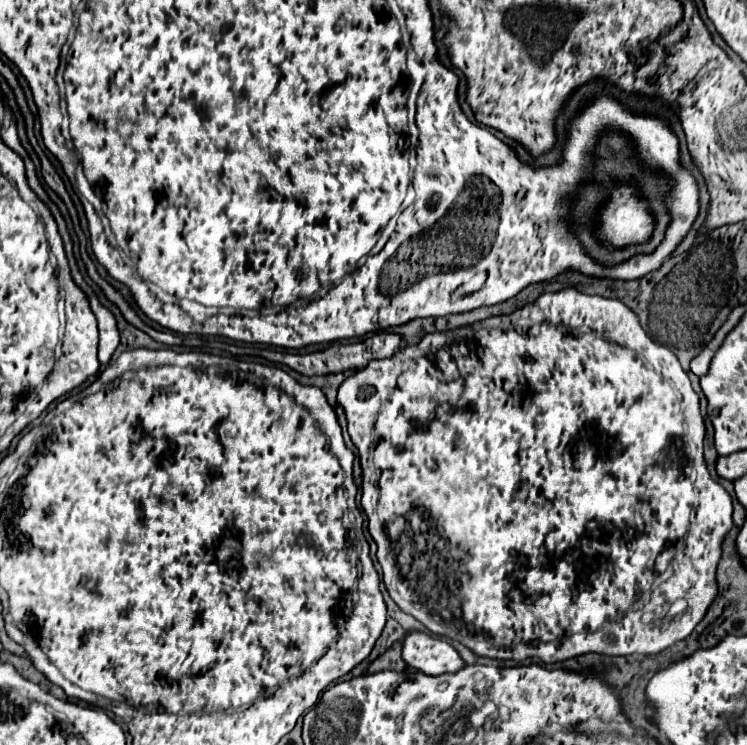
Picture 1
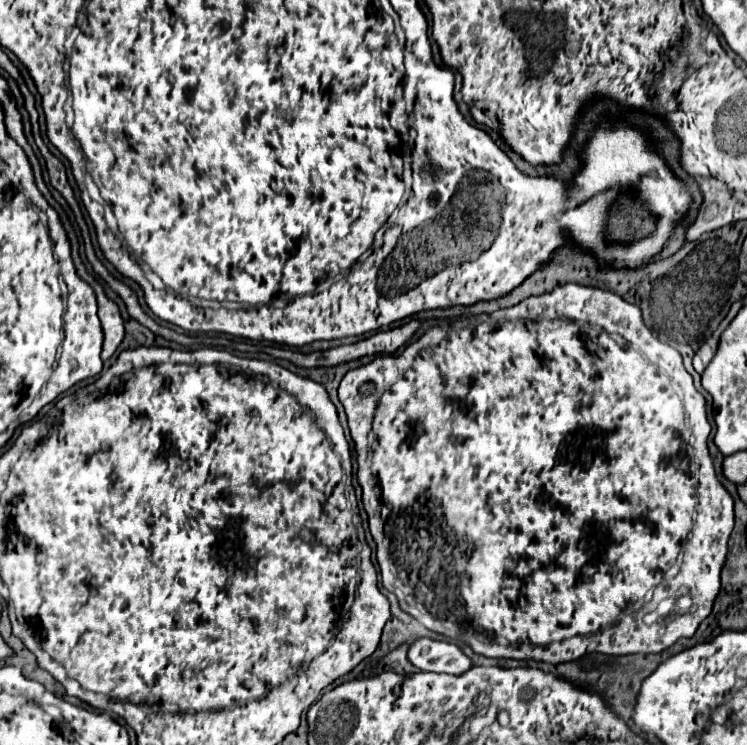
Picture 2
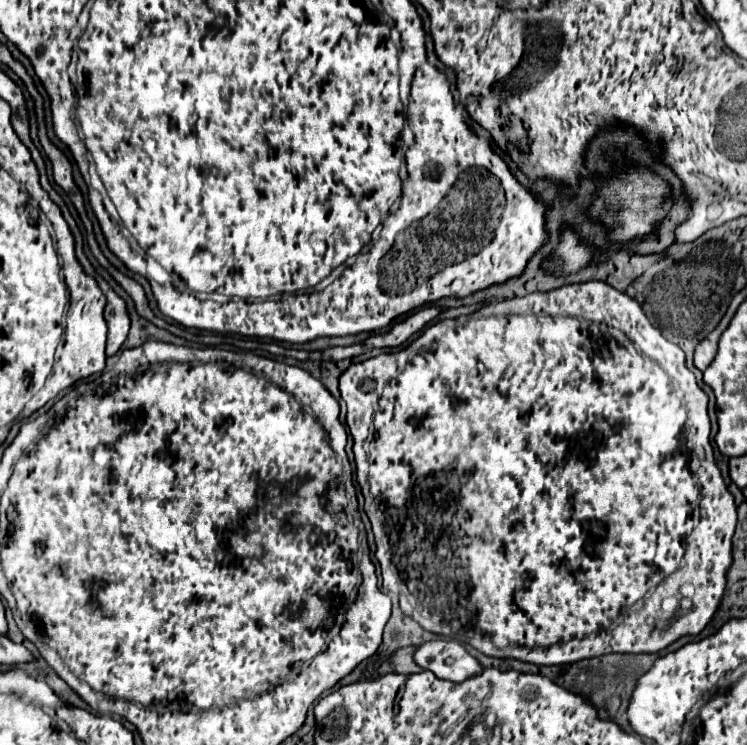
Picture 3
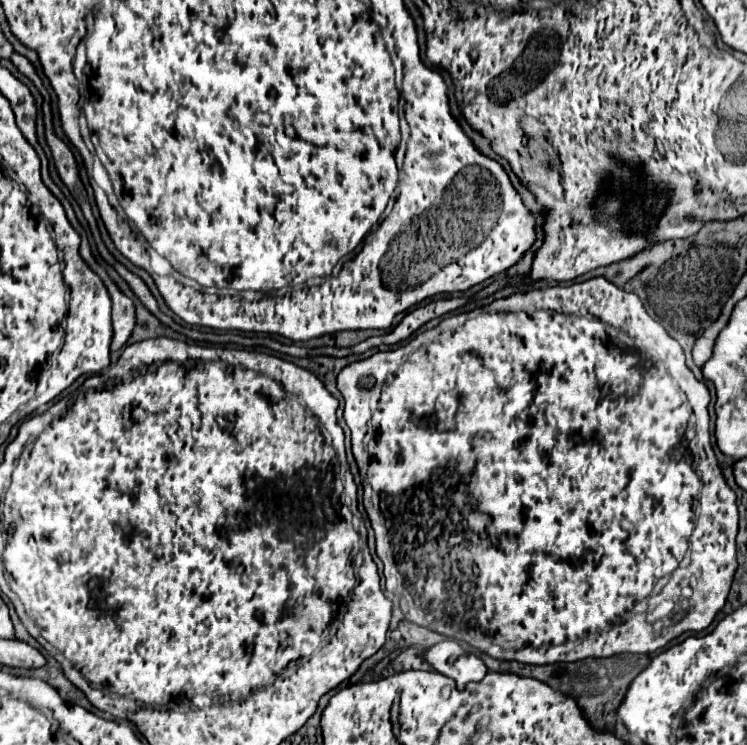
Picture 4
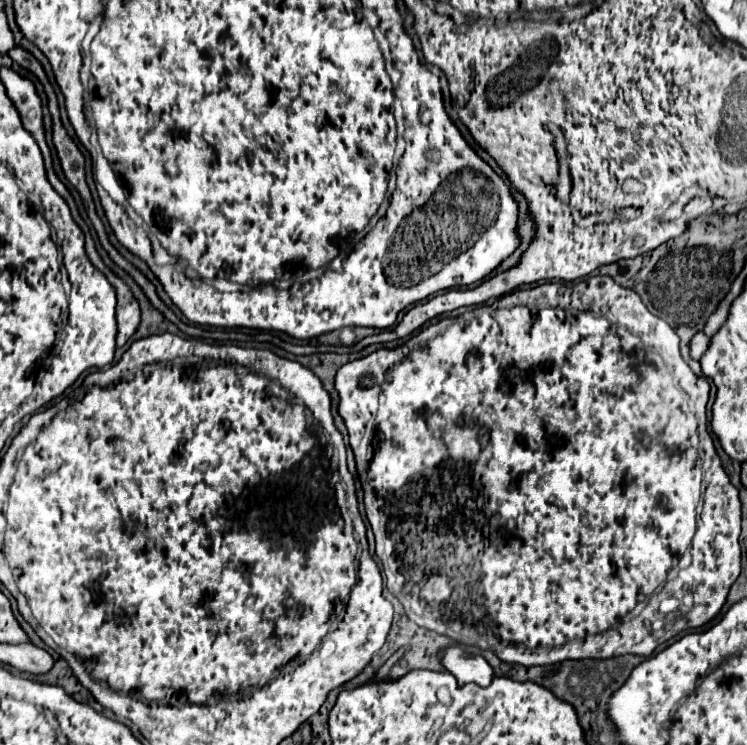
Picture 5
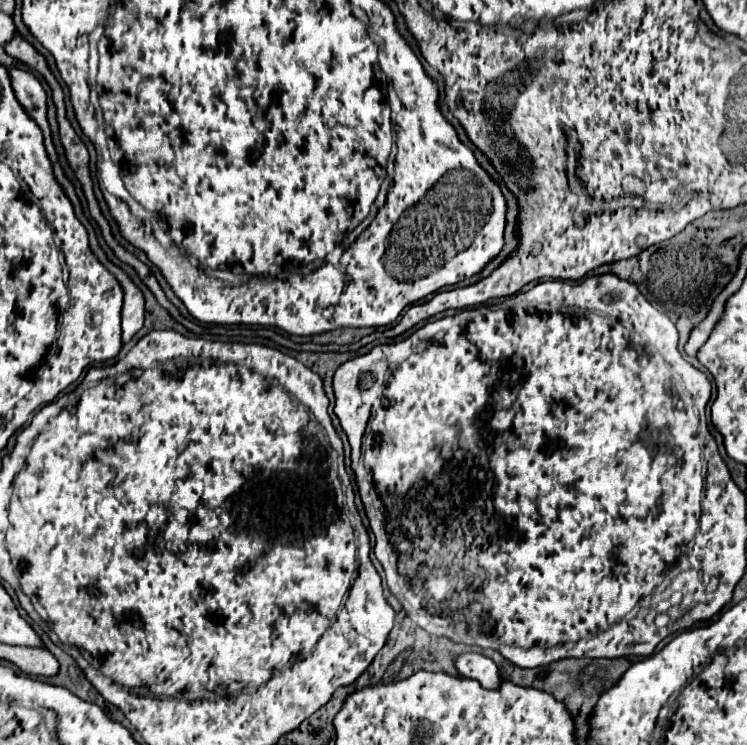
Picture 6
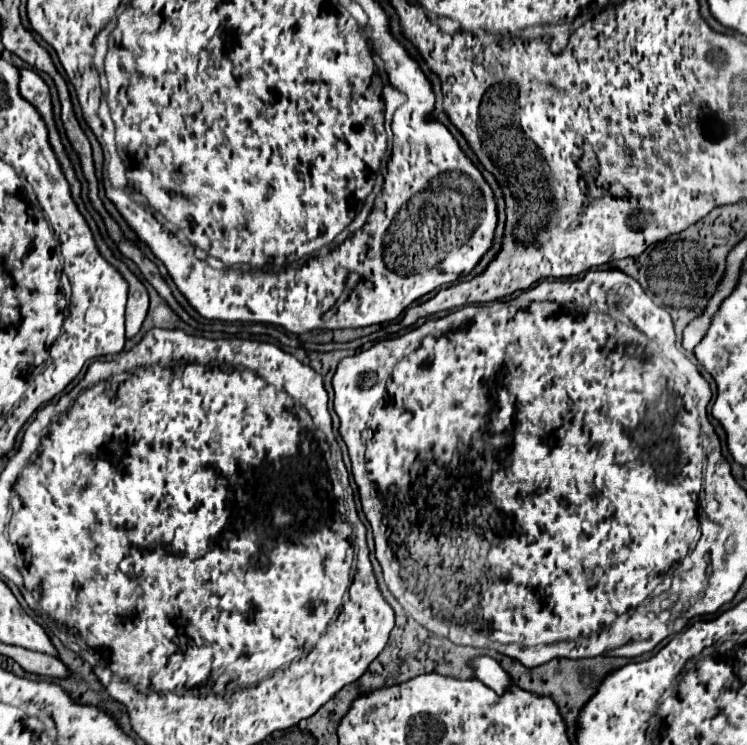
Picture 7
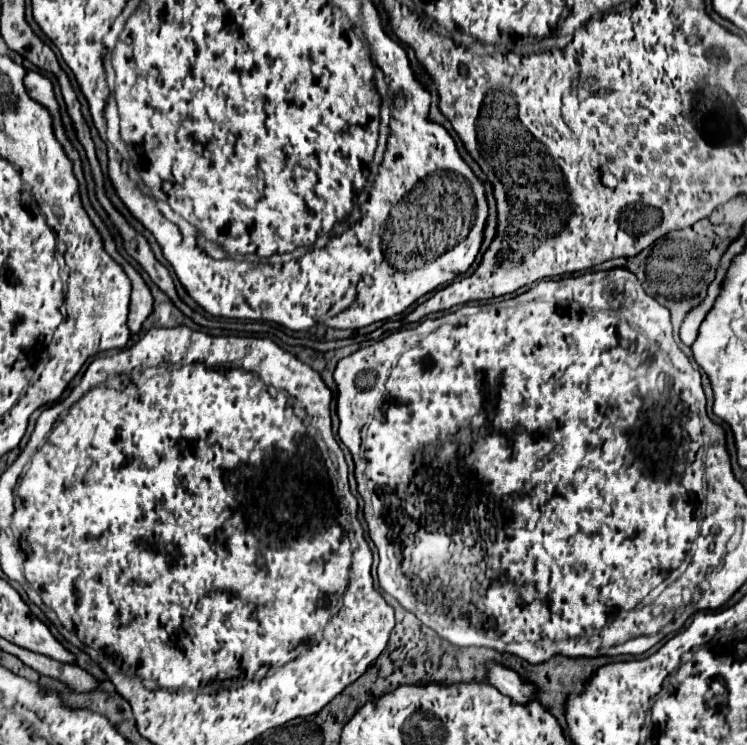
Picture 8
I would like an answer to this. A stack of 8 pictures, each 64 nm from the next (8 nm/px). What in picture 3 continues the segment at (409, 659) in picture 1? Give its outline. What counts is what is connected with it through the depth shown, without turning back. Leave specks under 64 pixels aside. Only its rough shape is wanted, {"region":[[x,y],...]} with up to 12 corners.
{"region":[[456,640],[420,644],[414,662],[452,682],[482,670]]}

